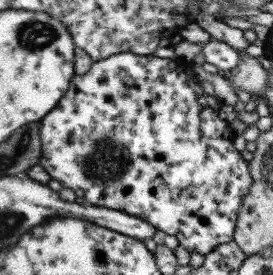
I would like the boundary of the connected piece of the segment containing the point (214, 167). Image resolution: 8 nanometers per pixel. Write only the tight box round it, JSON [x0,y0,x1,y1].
[38,53,252,256]

